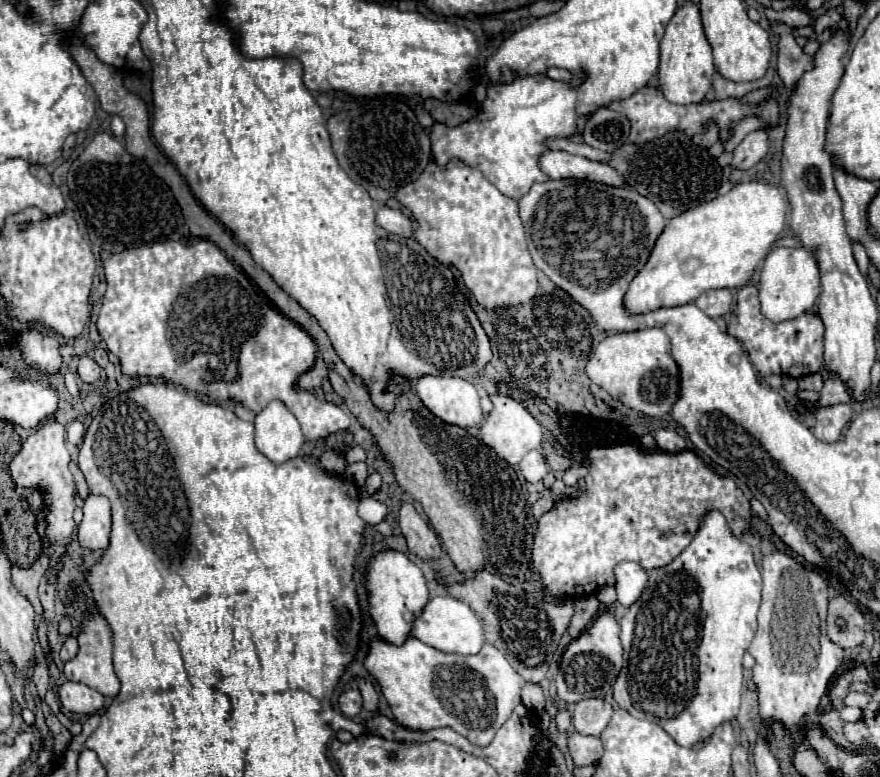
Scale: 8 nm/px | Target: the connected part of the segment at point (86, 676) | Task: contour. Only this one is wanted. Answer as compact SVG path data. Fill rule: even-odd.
M87 610L85 618L79 624L77 642L79 642L77 656L71 658L69 662L65 662L65 668L63 668L63 674L67 676L67 680L87 684L89 688L101 692L103 696L115 698L119 694L121 682L119 682L119 678L113 672L113 662L111 662L111 648L113 648L111 646L111 628L109 628L107 620L101 614Z

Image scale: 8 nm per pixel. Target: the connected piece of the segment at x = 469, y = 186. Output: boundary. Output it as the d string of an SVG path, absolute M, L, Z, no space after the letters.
M429 158L429 164L427 164L427 170L423 170L423 174L415 180L415 182L409 182L407 186L403 186L403 188L399 188L397 190L397 194L395 194L395 198L403 204L403 206L407 206L409 210L411 210L411 214L413 214L413 218L415 218L415 222L417 222L417 230L415 230L415 234L413 234L413 238L419 242L419 244L423 244L425 246L425 250L435 258L435 260L439 260L439 262L443 262L445 266L455 266L459 272L461 272L461 276L463 276L463 284L473 292L473 296L475 296L475 300L485 308L485 310L497 310L497 308L503 308L503 306L521 306L521 304L525 304L525 302L529 302L533 296L535 296L535 292L537 292L537 268L533 266L533 262L531 262L531 254L529 254L529 250L527 250L527 242L525 242L525 232L523 232L523 224L521 224L521 218L519 218L519 210L517 210L517 202L513 200L513 198L507 198L505 194L501 194L477 168L473 168L473 166L467 166L465 162L461 162L461 160L457 160L457 158L453 158L453 160L449 160L449 164L447 166L439 166L437 162L435 162L435 158Z

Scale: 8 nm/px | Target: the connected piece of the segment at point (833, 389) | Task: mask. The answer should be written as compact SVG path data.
M829 372L825 378L825 386L821 390L821 406L831 406L831 404L839 404L839 402L849 402L851 398L845 394L845 382L835 374Z

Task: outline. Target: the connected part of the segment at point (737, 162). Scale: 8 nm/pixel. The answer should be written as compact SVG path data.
M755 130L735 148L731 166L737 170L749 170L769 152L769 136L765 130Z

